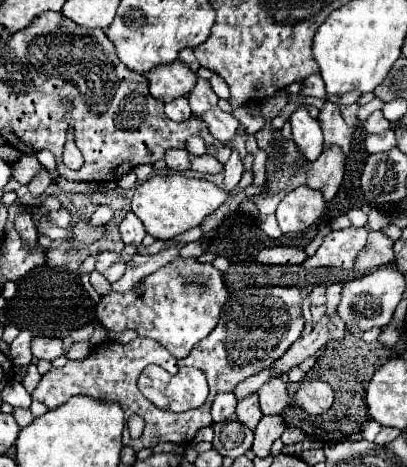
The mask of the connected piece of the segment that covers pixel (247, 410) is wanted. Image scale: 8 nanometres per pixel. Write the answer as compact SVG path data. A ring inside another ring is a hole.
M252 392L250 396L244 396L238 400L238 406L236 406L236 416L242 424L246 424L250 430L254 430L262 418L262 412L260 412L260 406L258 406L258 394Z

